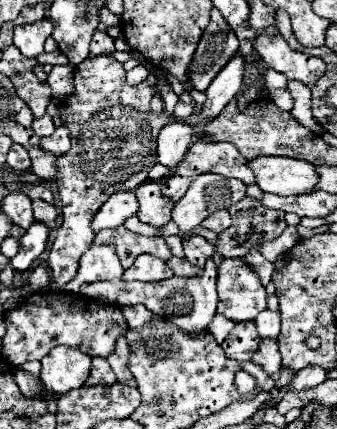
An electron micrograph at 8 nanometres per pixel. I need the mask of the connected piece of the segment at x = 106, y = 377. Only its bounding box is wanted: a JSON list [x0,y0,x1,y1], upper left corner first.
[86,357,116,385]

